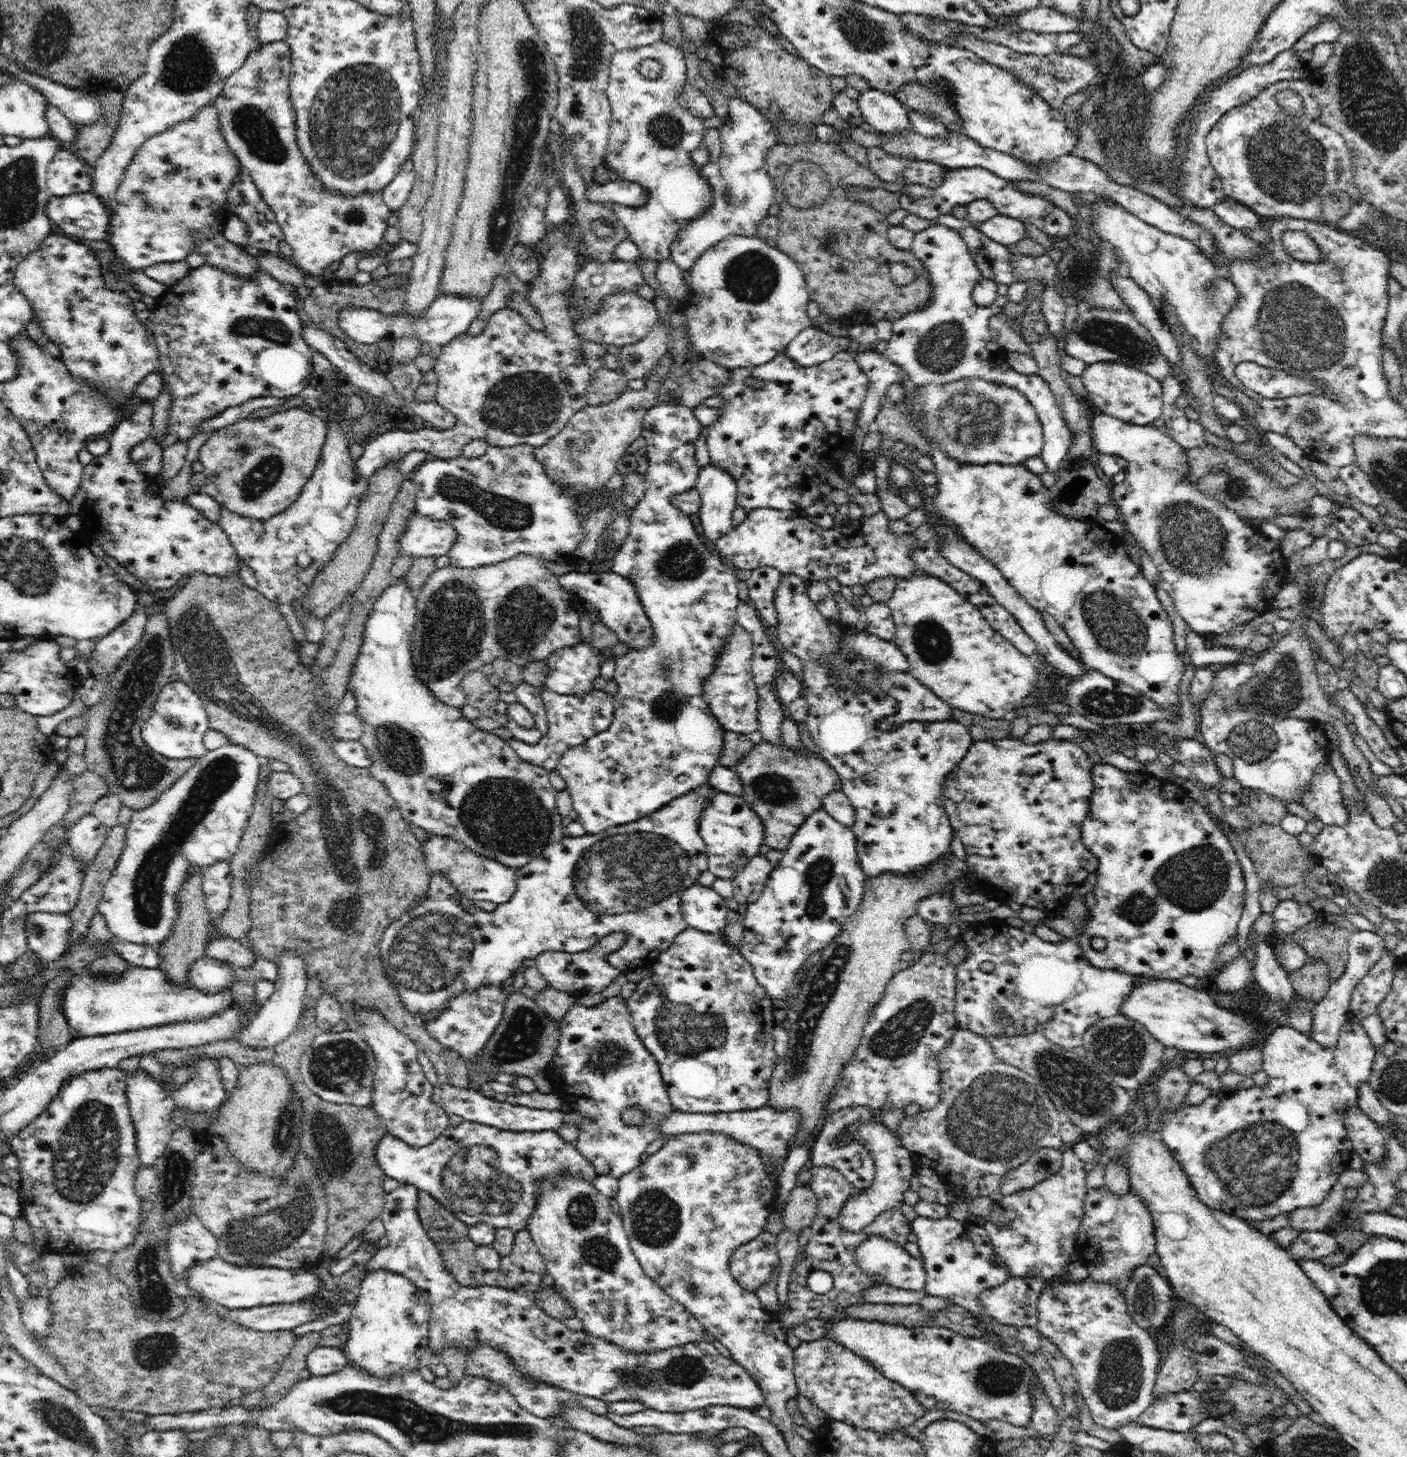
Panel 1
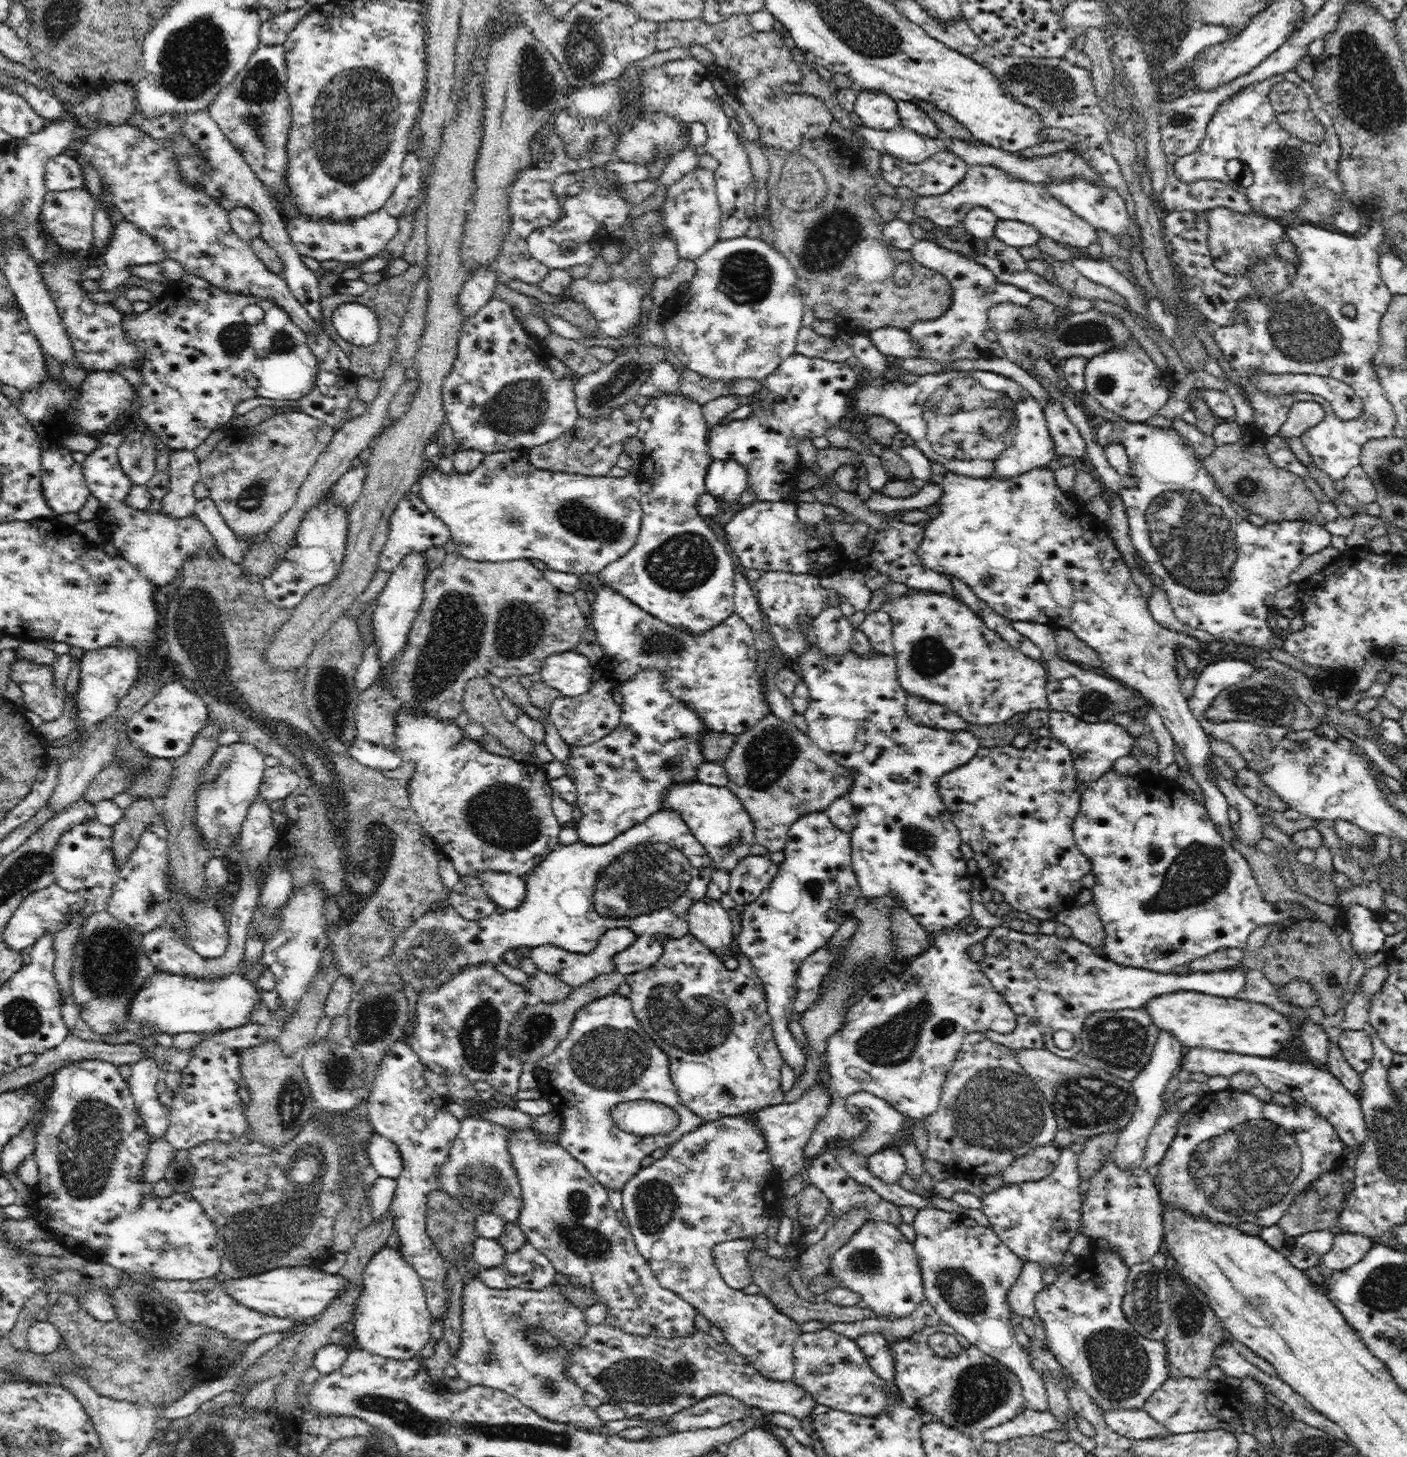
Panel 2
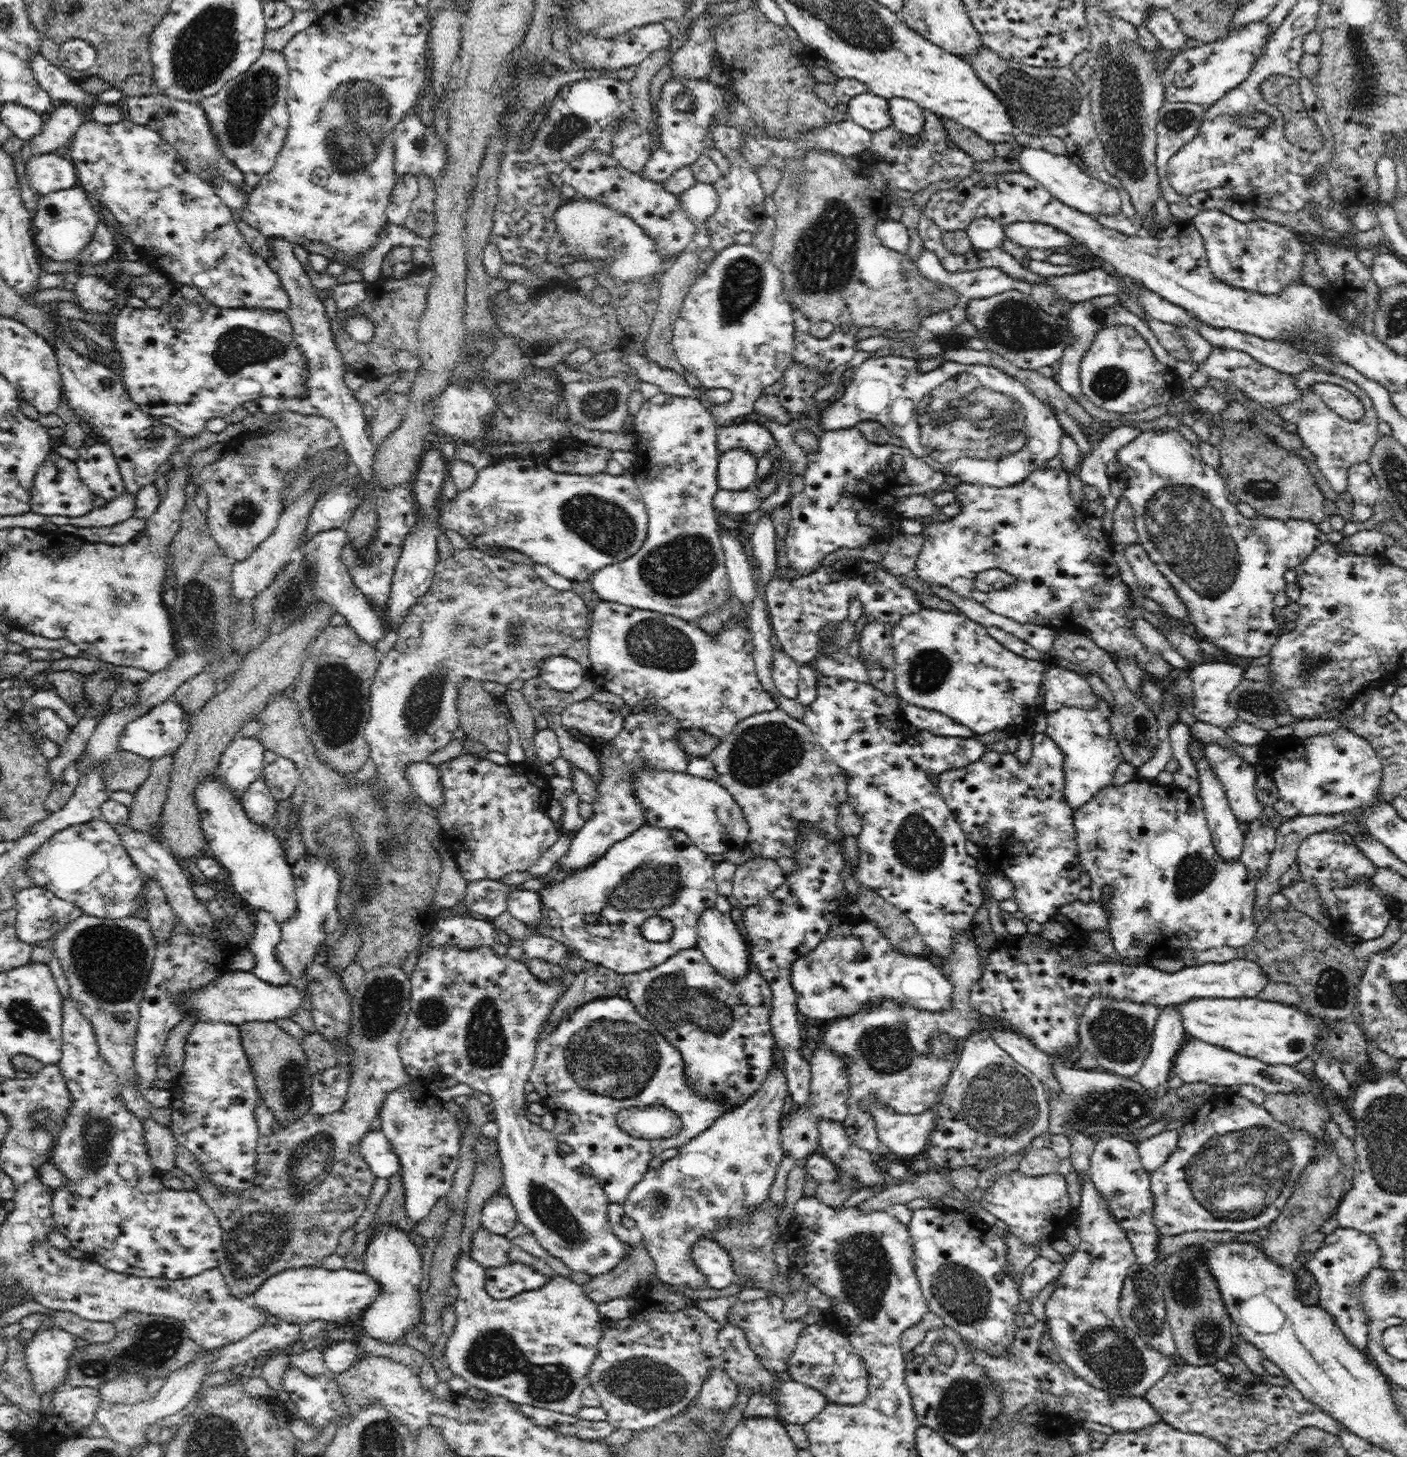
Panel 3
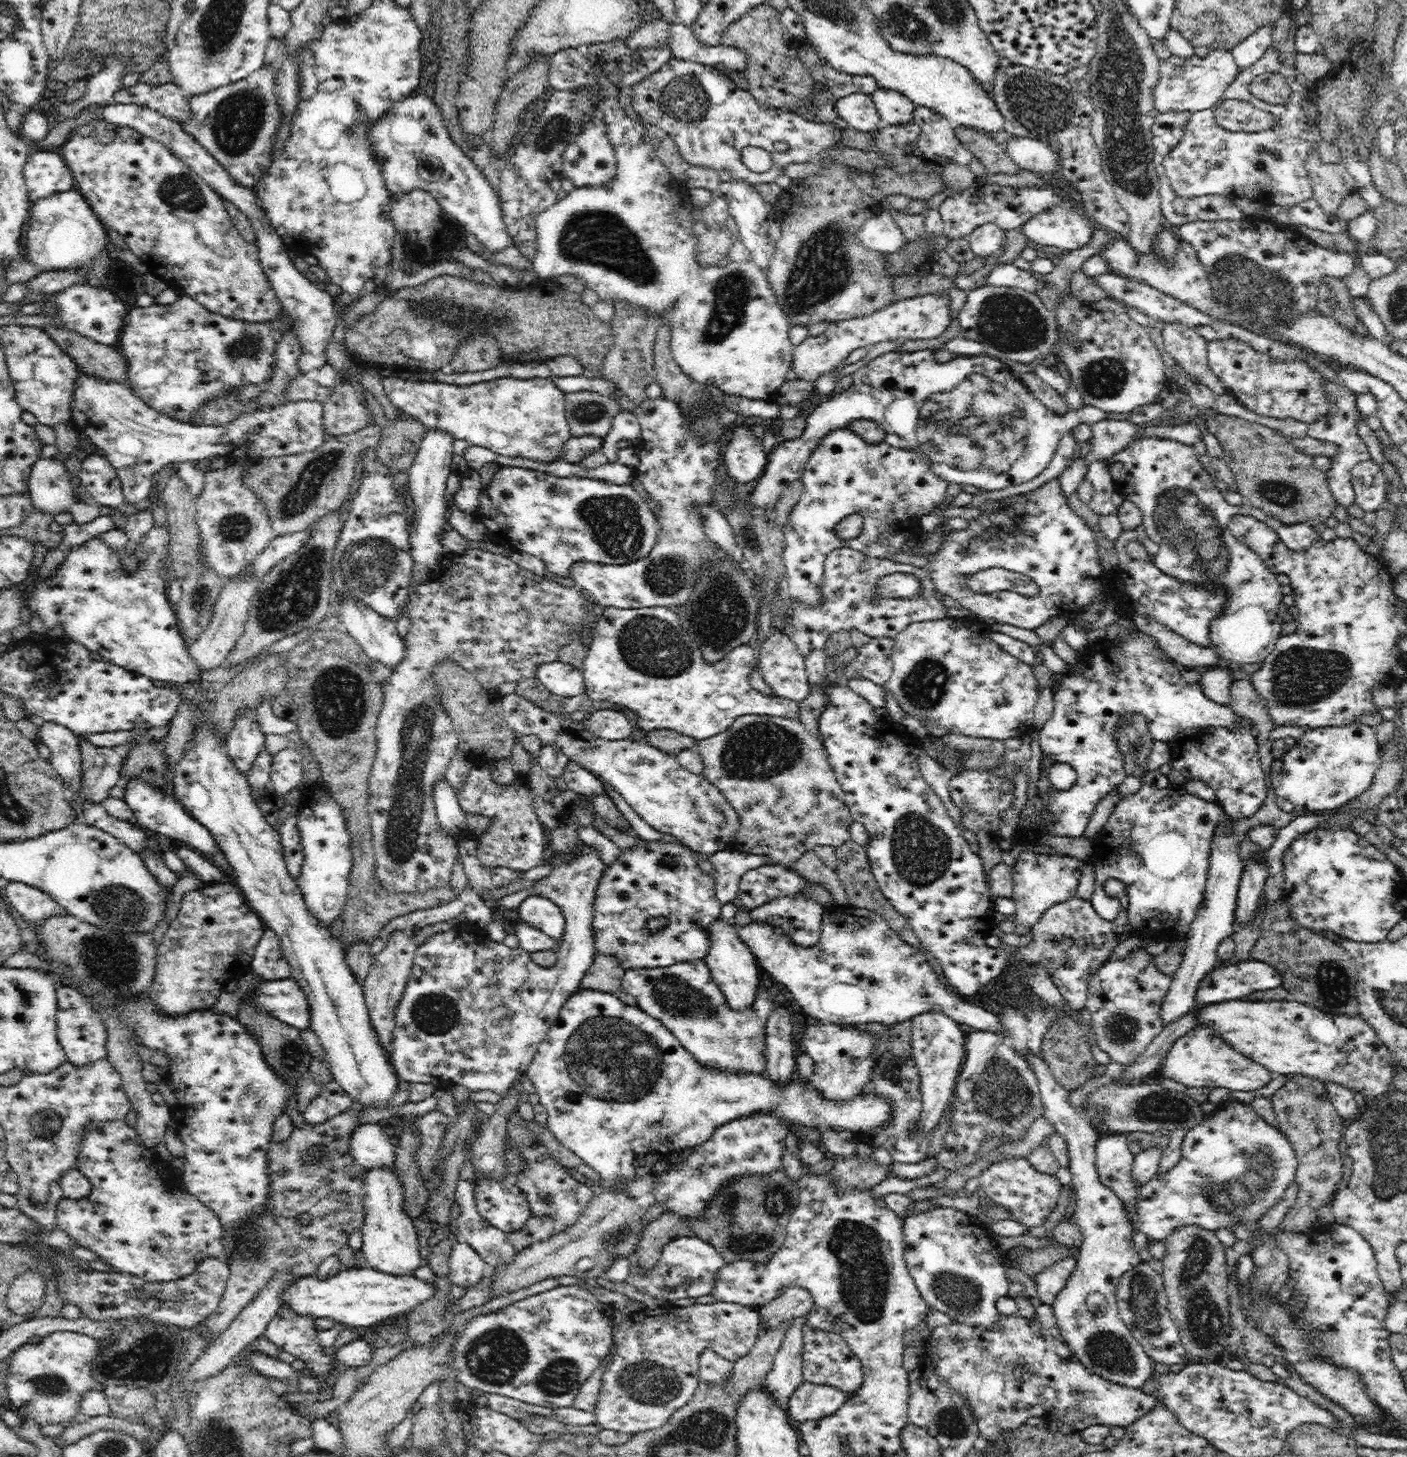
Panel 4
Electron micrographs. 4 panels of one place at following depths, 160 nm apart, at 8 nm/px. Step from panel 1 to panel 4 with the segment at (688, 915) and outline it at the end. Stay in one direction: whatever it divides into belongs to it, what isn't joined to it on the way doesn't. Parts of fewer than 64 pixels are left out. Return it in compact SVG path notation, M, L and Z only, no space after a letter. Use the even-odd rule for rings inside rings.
M719 917L706 928L706 934L710 942L710 950L706 954L706 964L711 970L711 976L714 982L718 984L724 993L726 1002L734 1010L743 1010L748 1008L754 1002L756 988L760 980L761 965L757 958L751 953L751 950L744 944L744 941L738 936L736 925L730 925L727 920Z

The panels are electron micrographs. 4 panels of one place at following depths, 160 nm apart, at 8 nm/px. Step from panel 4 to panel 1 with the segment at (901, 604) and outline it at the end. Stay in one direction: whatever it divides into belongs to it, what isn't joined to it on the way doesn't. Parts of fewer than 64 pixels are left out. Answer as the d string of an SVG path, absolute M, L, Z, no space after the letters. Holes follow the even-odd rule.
M758 567L751 572L750 578L745 581L749 590L749 598L754 602L764 624L776 628L778 617L774 607L774 592L780 586L782 573L774 567Z

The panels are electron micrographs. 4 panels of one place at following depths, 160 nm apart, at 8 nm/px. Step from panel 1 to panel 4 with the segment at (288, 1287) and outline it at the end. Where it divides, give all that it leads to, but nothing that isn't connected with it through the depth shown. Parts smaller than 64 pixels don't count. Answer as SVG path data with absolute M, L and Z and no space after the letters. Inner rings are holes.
M352 1266L337 1276L320 1279L318 1276L299 1277L293 1281L282 1298L282 1305L298 1315L312 1318L332 1318L348 1328L380 1326L412 1311L417 1304L431 1299L437 1292L435 1284L412 1276L392 1276L370 1268Z

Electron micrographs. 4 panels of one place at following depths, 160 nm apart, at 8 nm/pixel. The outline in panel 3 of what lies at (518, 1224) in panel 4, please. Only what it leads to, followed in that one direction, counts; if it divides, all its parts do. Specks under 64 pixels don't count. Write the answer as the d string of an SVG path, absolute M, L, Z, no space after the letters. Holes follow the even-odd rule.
M495 1193L488 1199L481 1213L481 1227L493 1234L506 1235L519 1222L516 1209L507 1193Z

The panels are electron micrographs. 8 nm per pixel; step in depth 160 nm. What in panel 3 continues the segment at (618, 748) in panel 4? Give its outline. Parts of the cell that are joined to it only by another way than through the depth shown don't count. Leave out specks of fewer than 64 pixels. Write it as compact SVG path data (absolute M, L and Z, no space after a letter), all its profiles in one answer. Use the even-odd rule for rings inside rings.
M640 768L634 774L633 790L636 797L640 799L645 824L656 828L677 828L681 830L707 855L722 855L724 852L742 848L746 845L749 826L744 813L726 788L714 782L714 780L698 778L684 772L659 772L652 768Z

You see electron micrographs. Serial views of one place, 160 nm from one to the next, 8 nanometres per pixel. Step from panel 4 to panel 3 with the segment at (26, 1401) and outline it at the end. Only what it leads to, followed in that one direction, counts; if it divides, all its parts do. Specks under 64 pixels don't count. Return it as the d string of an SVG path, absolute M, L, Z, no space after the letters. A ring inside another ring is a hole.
M42 1328L32 1333L31 1341L25 1346L26 1350L26 1369L31 1374L32 1386L34 1390L44 1396L48 1392L55 1392L63 1387L62 1380L66 1378L69 1368L69 1359L74 1350L77 1349L75 1335L66 1332L61 1328Z

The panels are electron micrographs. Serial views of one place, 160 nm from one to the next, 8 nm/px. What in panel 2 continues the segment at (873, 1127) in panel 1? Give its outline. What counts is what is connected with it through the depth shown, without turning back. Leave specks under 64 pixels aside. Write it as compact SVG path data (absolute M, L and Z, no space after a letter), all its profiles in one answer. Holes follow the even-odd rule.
M882 1148L869 1156L867 1161L870 1171L889 1185L897 1184L906 1170L906 1160L897 1148Z

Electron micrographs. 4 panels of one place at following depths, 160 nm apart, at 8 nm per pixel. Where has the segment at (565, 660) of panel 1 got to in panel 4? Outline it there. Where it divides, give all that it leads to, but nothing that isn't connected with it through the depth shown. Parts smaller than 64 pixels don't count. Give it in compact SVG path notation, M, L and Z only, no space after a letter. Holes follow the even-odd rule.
M559 660L540 664L535 676L550 692L560 696L574 697L585 692L581 670Z

